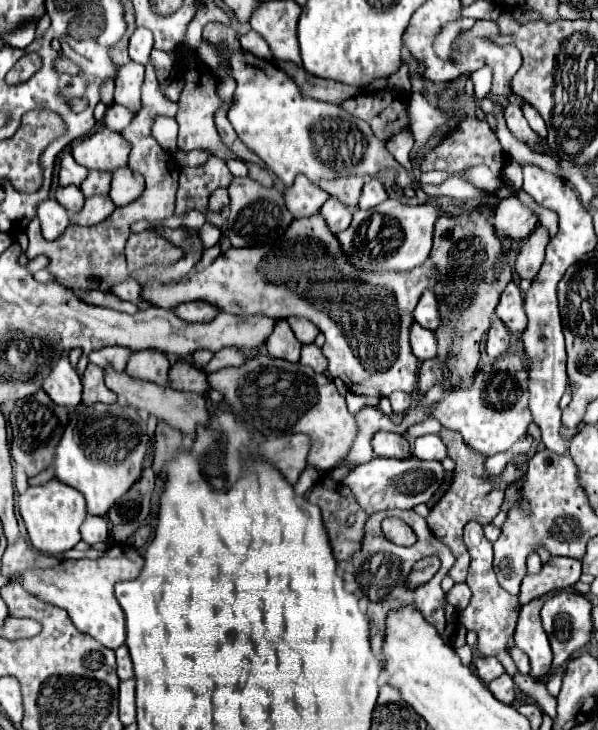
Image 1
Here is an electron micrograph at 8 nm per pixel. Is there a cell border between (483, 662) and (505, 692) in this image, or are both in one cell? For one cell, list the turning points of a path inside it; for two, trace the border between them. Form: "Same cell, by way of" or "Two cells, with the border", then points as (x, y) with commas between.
Two cells, with the border (487, 684), (490, 683), (490, 681), (496, 679), (496, 677), (500, 677), (500, 675), (503, 675), (505, 672)

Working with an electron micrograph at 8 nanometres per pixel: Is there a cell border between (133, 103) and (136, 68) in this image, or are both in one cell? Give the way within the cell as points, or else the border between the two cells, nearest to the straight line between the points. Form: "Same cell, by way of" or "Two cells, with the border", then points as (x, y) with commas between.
Same cell, by way of (135, 86)

